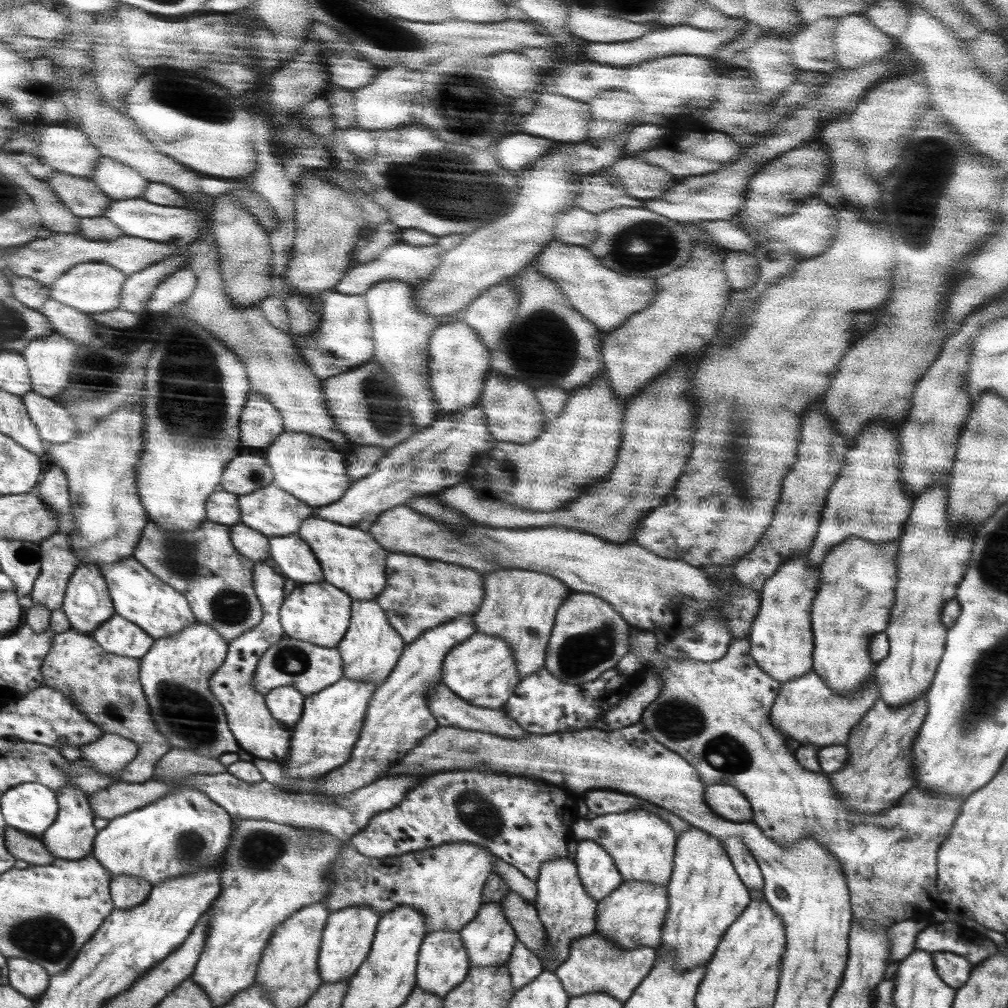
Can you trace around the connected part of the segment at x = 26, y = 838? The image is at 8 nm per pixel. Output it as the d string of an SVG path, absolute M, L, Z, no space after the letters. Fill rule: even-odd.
M9 826L6 831L6 844L18 859L33 865L52 865L56 856L50 852L42 835L34 835L28 831Z

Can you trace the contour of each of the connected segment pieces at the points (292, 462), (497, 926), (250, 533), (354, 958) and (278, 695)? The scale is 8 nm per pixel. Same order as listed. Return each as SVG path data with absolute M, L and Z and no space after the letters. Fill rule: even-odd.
M284 431L274 439L270 448L264 450L266 452L262 452L262 455L266 456L266 462L272 468L273 483L292 496L298 496L298 500L313 508L336 503L353 484L349 478L344 453L322 437L304 432Z
M500 903L482 905L477 918L459 931L468 951L470 966L496 967L507 964L518 939Z
M242 522L232 527L234 545L242 554L256 563L260 563L260 560L269 561L269 537Z
M358 905L337 910L329 916L320 952L320 973L324 982L336 983L357 974L373 948L382 915L370 905Z
M293 687L276 688L265 695L265 703L278 720L289 726L304 715L306 695Z

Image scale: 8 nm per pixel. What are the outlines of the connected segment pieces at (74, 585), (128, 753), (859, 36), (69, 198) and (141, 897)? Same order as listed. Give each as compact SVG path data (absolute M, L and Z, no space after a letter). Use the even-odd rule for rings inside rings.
M100 564L80 566L70 581L63 609L68 614L73 629L90 636L94 636L98 628L118 614L117 605L114 604L113 594L110 592L109 581L106 580Z
M105 733L98 742L86 745L82 761L89 762L98 771L118 775L140 755L140 745L122 735Z
M863 13L843 16L834 33L838 68L852 70L878 60L893 50L896 41L872 26Z
M55 172L48 181L61 200L78 217L105 217L114 199L92 179Z
M122 875L113 878L111 892L117 908L132 910L132 908L145 904L150 899L153 894L153 884L142 880L142 878Z

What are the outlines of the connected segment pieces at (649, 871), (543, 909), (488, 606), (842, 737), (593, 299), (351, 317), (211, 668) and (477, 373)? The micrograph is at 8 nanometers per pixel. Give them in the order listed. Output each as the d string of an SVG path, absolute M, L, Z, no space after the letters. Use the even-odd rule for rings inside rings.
M640 807L623 813L606 814L592 820L580 818L574 823L574 836L577 841L590 839L603 845L616 861L624 882L648 881L667 886L672 878L678 836L673 825L662 819L657 812Z
M568 857L546 862L545 866L541 867L541 874L538 875L536 884L537 900L535 905L542 924L548 930L551 954L550 958L540 958L540 962L544 969L556 972L558 966L561 966L569 958L574 942L585 938L586 935L593 934L596 930L599 905L598 901L589 896L584 885L580 883L577 863Z
M499 569L484 575L485 600L482 606L474 613L476 617L477 633L482 632L492 636L500 636L513 646L516 654L517 665L520 669L522 680L526 675L534 674L545 666L549 641L553 635L553 627L557 621L557 612L562 603L573 593L569 585L564 584L557 577L549 573L531 571L530 569Z
M811 670L789 683L782 684L781 692L772 708L772 723L785 732L785 736L798 740L800 744L812 743L819 747L845 745L849 735L858 723L868 714L873 704L881 699L874 672L868 683L855 692L853 697L838 696L828 683Z
M560 239L550 241L537 254L536 259L532 263L550 281L556 282L558 289L569 297L570 304L573 304L573 307L578 312L581 312L582 316L593 321L597 325L597 328L603 330L606 334L624 325L634 314L638 314L638 311L645 310L657 298L656 280L625 276L619 272L614 272L614 269L603 265L600 259L592 256L586 248L582 248L582 245L566 244Z
M329 291L319 305L319 317L321 326L318 326L318 329L312 331L310 335L294 335L288 332L293 338L293 344L318 380L324 382L325 379L344 374L348 370L355 369L355 366L364 364L366 360L372 358L372 354L376 354L376 346L372 346L372 318L363 295L347 295L338 291Z
M199 621L197 624L186 628L176 636L156 640L153 651L143 660L141 680L152 705L152 715L160 727L160 731L168 736L172 748L196 750L198 755L207 758L218 758L228 753L238 753L242 750L237 736L229 724L224 704L214 695L212 678L221 670L228 660L230 641L212 624Z
M463 320L437 328L429 340L431 387L438 402L439 416L478 406L485 380L492 369L492 354L486 344Z

